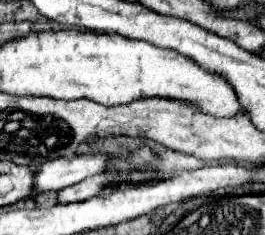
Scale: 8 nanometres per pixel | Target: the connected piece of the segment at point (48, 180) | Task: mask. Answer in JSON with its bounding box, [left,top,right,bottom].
[32,156,104,194]

